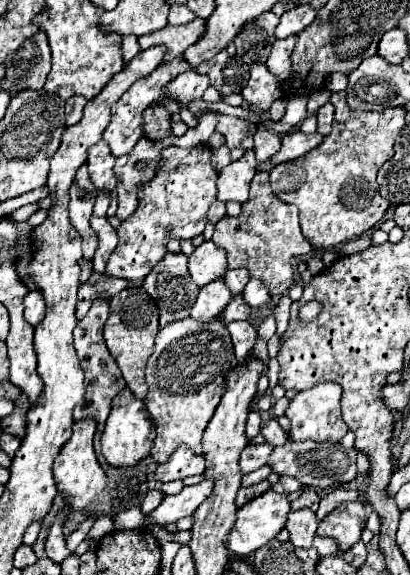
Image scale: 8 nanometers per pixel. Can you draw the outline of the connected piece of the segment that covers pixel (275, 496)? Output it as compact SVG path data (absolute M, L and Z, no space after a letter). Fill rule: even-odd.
M267 491L245 503L237 511L237 521L231 529L231 535L225 539L227 549L239 557L255 553L285 527L289 509L287 497L275 491Z

